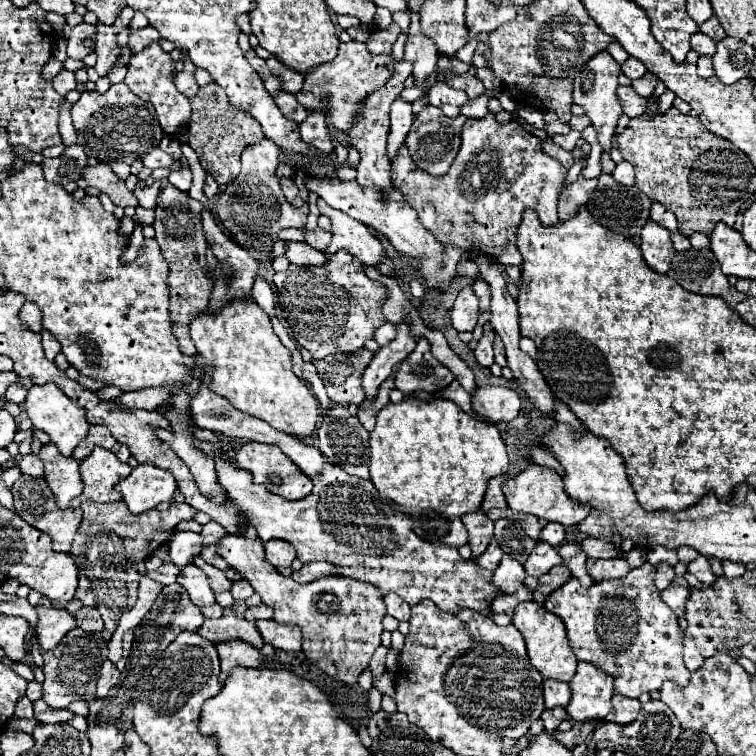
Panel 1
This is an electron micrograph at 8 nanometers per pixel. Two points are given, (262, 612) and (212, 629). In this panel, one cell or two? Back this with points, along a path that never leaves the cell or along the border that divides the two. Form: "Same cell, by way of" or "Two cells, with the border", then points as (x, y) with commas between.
Two cells, with the border (244, 612), (243, 617), (255, 623)

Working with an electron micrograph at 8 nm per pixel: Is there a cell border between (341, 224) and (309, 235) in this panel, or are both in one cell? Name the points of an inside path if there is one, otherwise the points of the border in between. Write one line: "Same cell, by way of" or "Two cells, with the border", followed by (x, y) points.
Two cells, with the border (323, 251), (326, 249), (326, 246), (328, 246), (328, 244), (330, 244), (330, 242), (332, 241), (331, 231)

